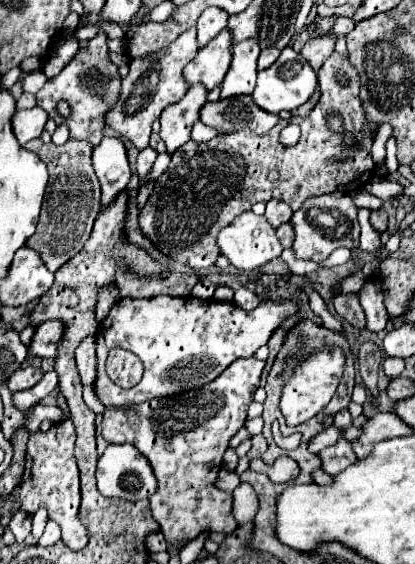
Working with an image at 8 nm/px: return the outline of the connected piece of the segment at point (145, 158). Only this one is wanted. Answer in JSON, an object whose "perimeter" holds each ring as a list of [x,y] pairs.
{"perimeter":[[[147,146],[145,150],[139,152],[139,156],[137,156],[137,174],[139,174],[139,178],[145,178],[151,172],[151,166],[153,166],[155,158],[157,158],[157,150],[151,148],[151,146]]]}

